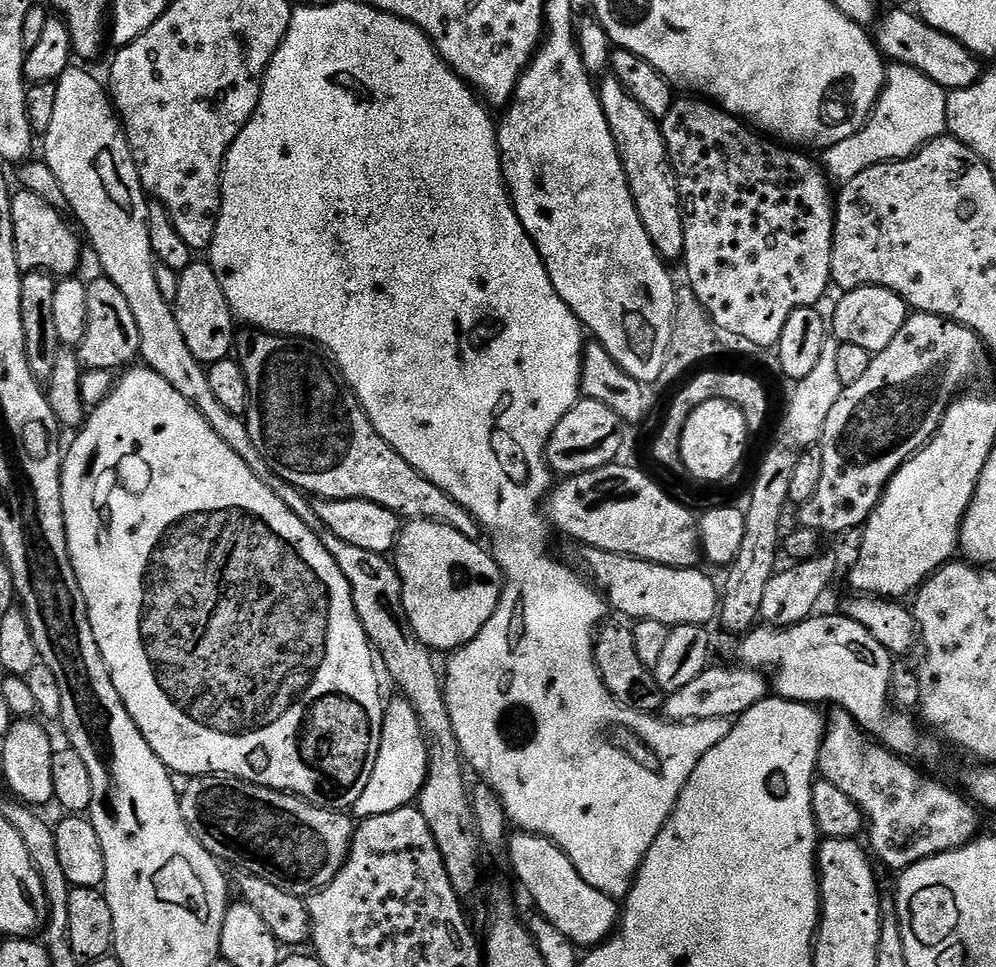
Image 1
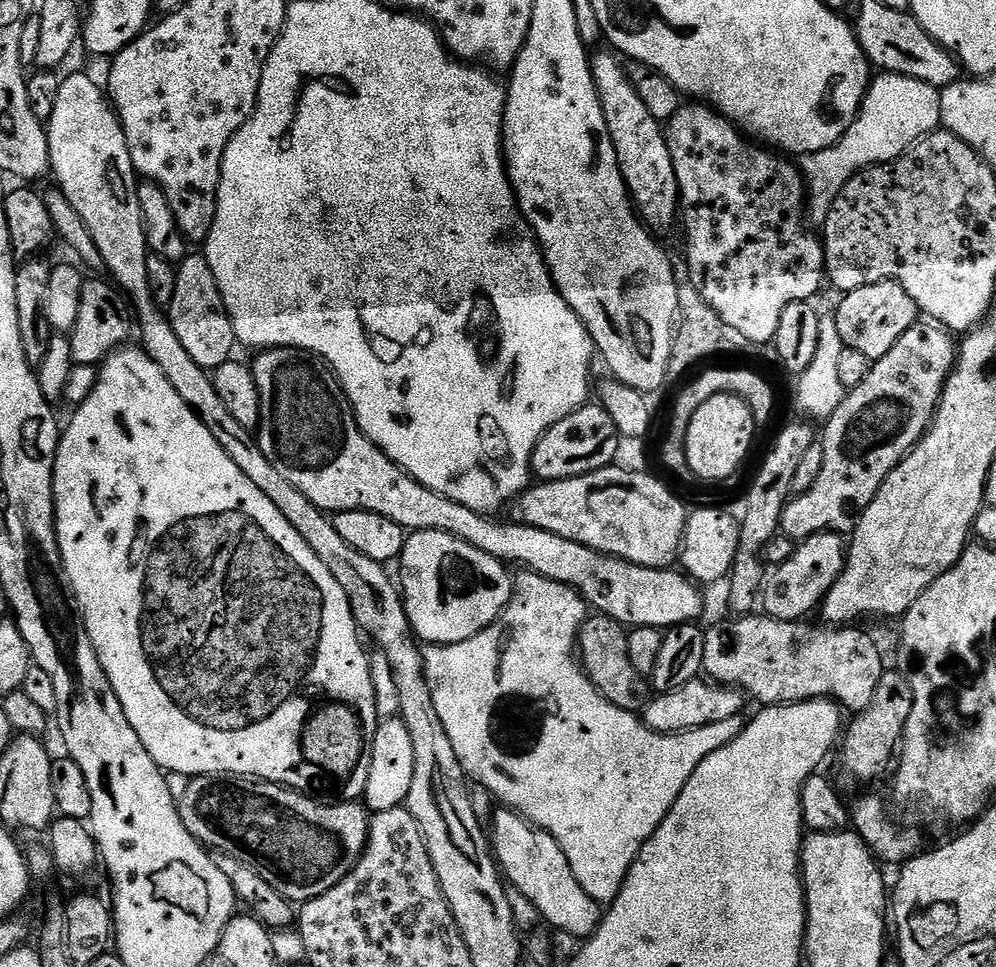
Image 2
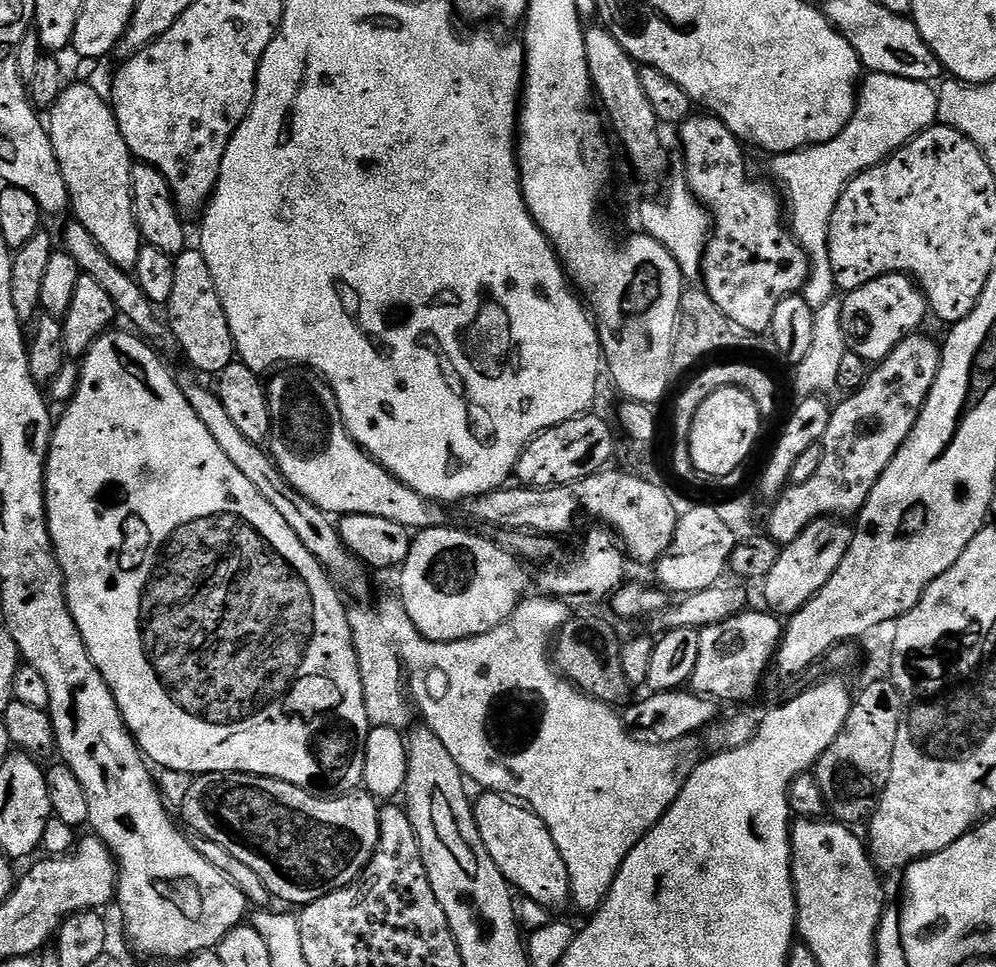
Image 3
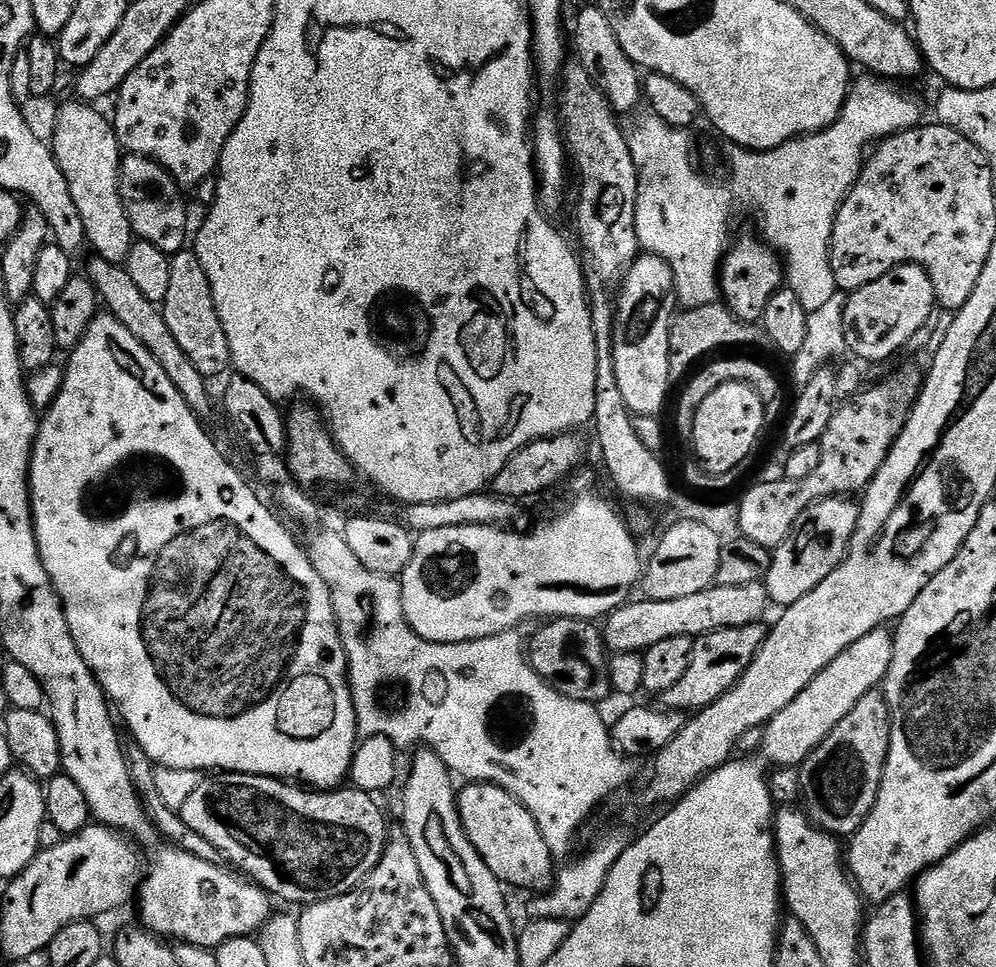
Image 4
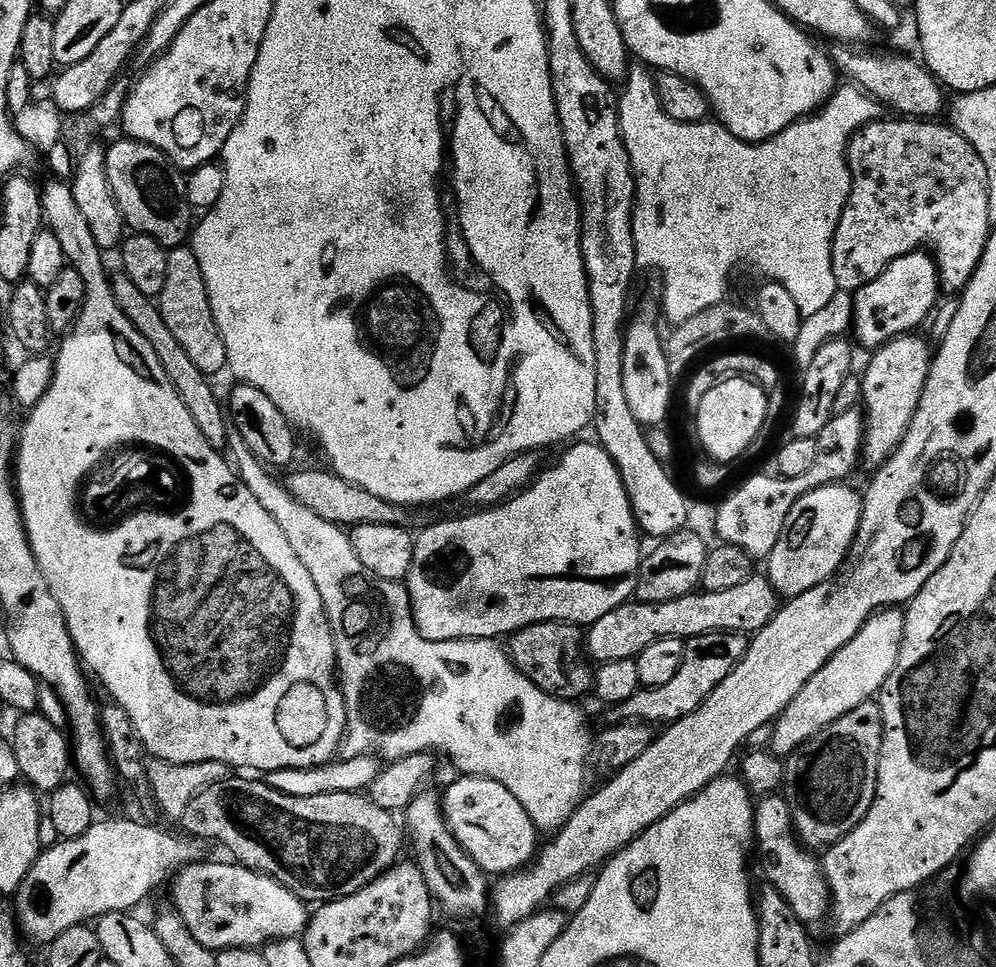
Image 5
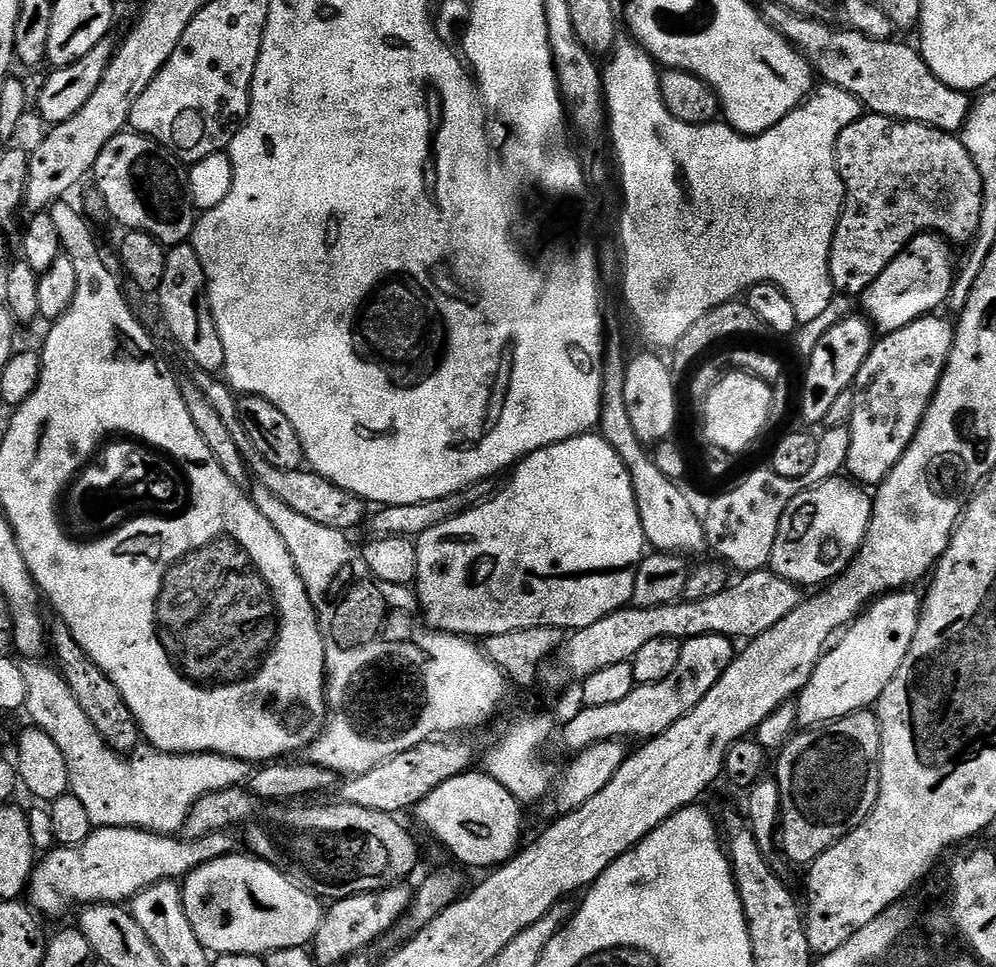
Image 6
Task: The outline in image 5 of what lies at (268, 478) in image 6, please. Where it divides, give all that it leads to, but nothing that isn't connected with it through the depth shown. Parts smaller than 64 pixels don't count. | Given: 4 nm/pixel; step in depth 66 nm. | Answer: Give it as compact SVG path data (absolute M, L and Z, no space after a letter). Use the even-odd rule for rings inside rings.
M308 468L305 472L289 471L286 487L298 502L328 522L343 528L353 528L362 524L392 525L408 531L425 528L432 522L427 509L386 502L385 499L377 498L374 494L346 482L337 472L321 468ZM416 526L418 527L415 528Z

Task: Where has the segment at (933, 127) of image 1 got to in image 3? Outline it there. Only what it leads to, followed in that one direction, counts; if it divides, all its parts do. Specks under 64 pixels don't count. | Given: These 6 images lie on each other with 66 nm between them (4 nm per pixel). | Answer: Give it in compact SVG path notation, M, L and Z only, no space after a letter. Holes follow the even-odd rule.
M877 72L865 75L858 88L856 109L850 122L842 130L842 134L838 134L830 142L800 148L796 152L779 153L773 159L776 161L772 164L772 172L776 175L774 180L782 193L783 203L786 205L787 223L792 229L792 235L808 256L810 271L802 295L813 310L824 306L838 292L828 253L830 218L834 214L834 206L838 206L838 198L842 198L846 186L854 177L862 174L867 168L872 168L875 164L881 164L886 157L897 152L902 145L910 143L915 136L922 134L937 123L938 98L936 94L937 89L926 82L914 82L910 78L898 78Z

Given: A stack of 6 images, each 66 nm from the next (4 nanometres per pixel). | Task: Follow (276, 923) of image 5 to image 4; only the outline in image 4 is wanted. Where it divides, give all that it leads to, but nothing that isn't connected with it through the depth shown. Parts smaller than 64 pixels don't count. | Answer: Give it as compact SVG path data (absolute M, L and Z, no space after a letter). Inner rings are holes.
M175 846L166 847L157 850L156 861L149 868L147 865L147 875L138 889L140 916L144 919L141 921L149 932L161 938L173 936L173 941L215 950L230 938L252 936L252 924L263 926L273 915L273 901L259 884L239 875L231 876L227 867L191 856Z

